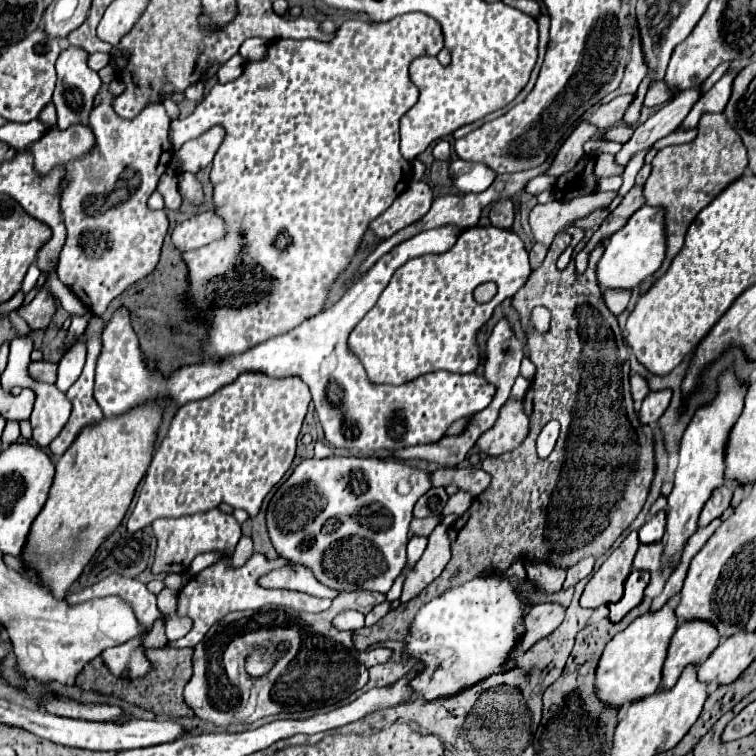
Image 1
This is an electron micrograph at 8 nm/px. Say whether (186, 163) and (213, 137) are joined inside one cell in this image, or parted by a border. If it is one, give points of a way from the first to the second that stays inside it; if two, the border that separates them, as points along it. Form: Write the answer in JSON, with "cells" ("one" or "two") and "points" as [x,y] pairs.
{"cells":"one","points":[[212,147]]}

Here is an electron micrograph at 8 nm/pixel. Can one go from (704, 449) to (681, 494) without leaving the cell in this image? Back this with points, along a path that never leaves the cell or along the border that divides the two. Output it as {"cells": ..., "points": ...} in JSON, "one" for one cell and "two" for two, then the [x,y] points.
{"cells":"one","points":[[691,484],[679,492]]}

